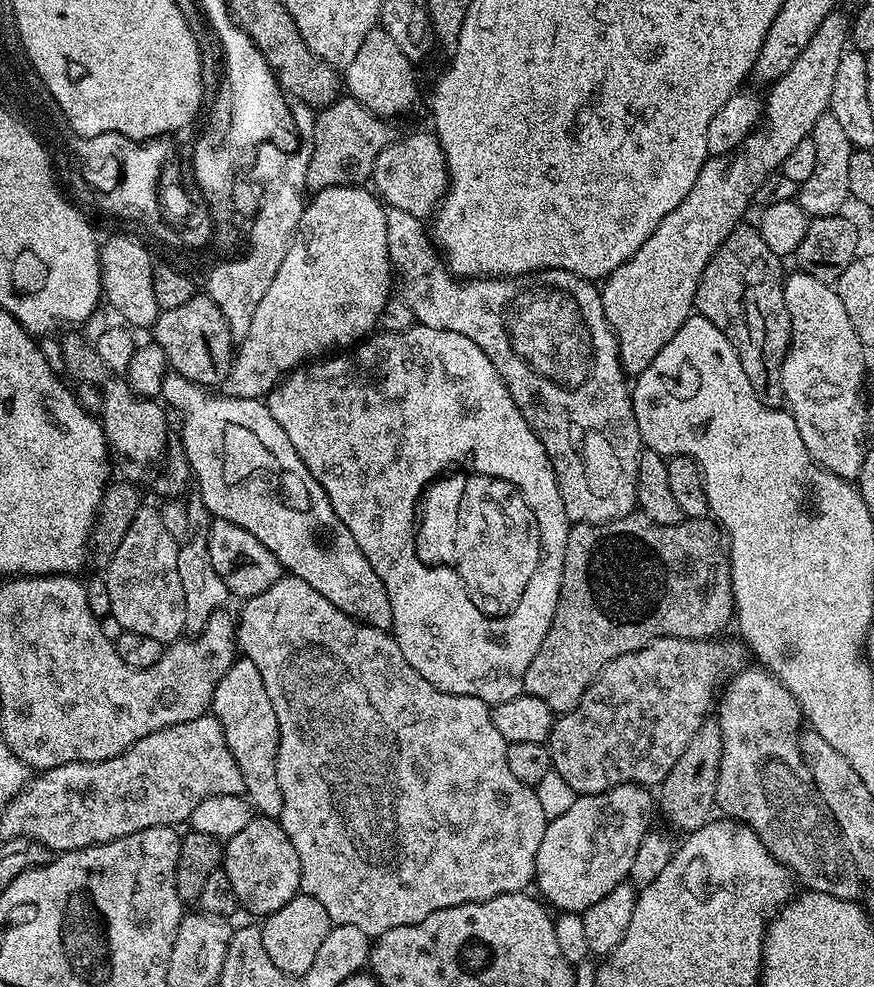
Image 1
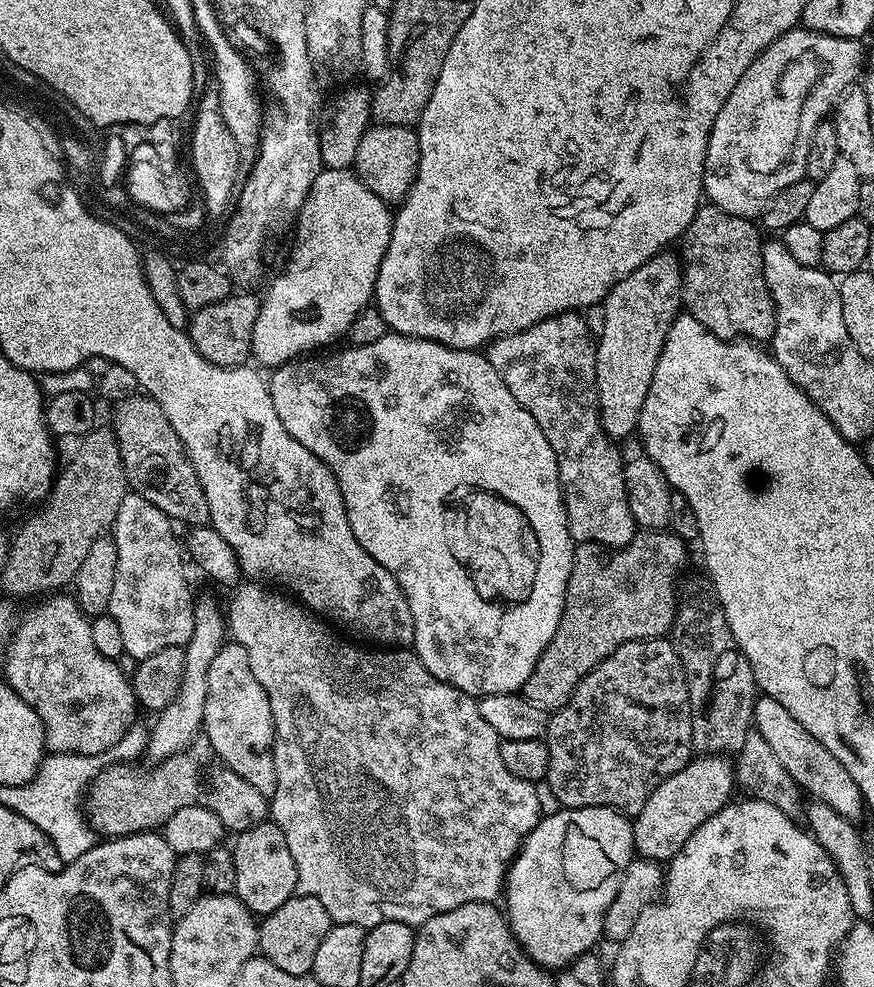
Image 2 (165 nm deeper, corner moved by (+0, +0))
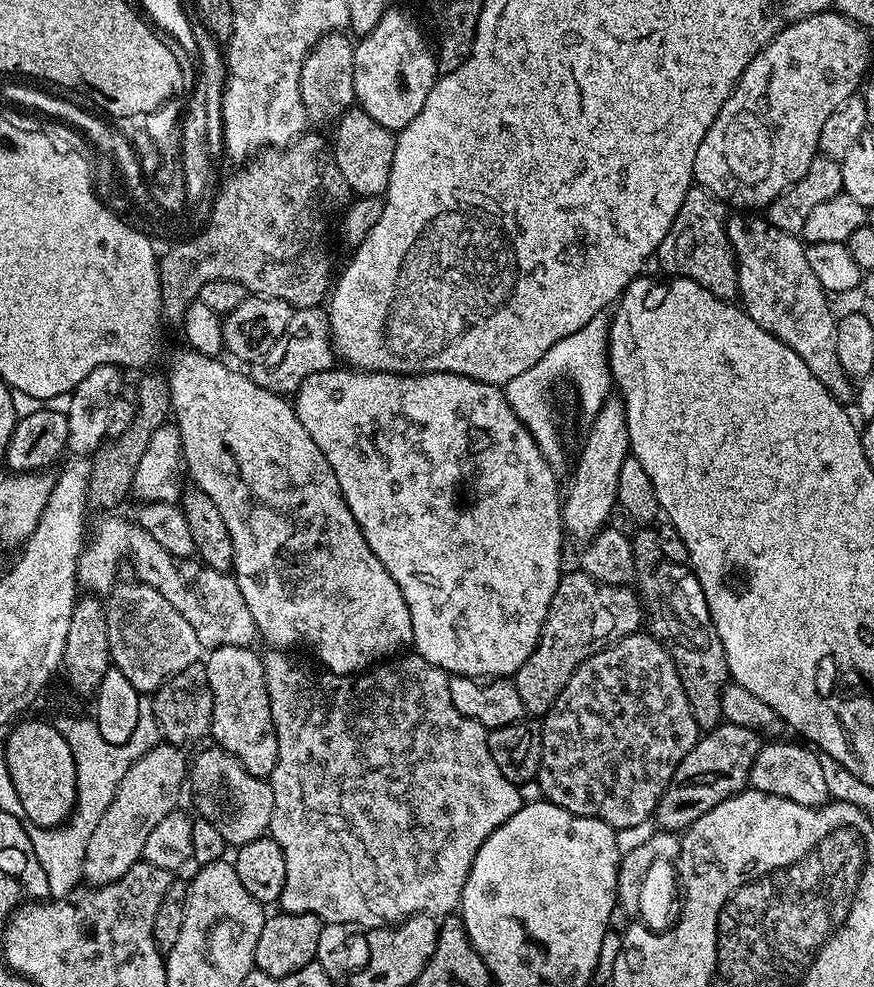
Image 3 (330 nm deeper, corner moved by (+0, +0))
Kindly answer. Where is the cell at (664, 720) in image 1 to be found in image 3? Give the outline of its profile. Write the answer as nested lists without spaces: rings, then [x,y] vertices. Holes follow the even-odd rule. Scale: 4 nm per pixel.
[[[647,631],[633,632],[632,635],[623,636],[620,640],[615,640],[613,644],[608,645],[607,648],[603,648],[601,652],[596,652],[590,658],[586,658],[586,662],[582,662],[578,666],[578,670],[574,670],[574,674],[570,674],[570,682],[566,682],[562,694],[558,694],[554,706],[550,706],[550,710],[542,718],[542,727],[540,728],[542,754],[540,755],[540,769],[535,780],[541,784],[543,799],[570,814],[598,818],[617,830],[626,826],[638,826],[638,822],[646,822],[655,813],[656,804],[671,782],[675,768],[686,757],[686,754],[694,749],[701,735],[702,729],[698,726],[698,722],[690,710],[686,690],[682,686],[680,675],[670,654]]]

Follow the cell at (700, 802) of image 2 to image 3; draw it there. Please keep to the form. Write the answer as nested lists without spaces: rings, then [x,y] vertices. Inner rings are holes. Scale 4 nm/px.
[[[722,722],[701,735],[694,749],[675,768],[671,782],[656,804],[654,820],[665,832],[679,833],[749,783],[751,766],[762,747],[762,738],[755,730]]]

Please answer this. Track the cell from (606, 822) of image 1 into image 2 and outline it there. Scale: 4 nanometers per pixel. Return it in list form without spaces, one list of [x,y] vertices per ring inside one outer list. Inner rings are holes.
[[[561,808],[540,819],[512,859],[502,893],[502,900],[508,903],[508,925],[524,953],[541,968],[564,970],[582,954],[593,951],[604,936],[606,906],[614,902],[620,876],[633,858],[632,820],[622,812],[612,808]]]

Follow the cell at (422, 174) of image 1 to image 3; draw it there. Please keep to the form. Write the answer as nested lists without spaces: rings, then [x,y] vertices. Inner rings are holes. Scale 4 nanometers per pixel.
[[[353,106],[335,121],[335,128],[336,137],[331,137],[330,147],[338,170],[342,170],[342,178],[346,178],[357,197],[383,197],[390,182],[390,166],[394,166],[396,149],[396,136],[388,129],[391,127],[383,120],[370,118],[359,106]]]

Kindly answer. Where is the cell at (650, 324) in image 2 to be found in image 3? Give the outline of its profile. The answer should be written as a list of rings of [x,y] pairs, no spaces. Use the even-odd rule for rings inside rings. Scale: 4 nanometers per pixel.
[[[608,398],[603,406],[598,410],[596,416],[591,417],[588,433],[584,436],[584,445],[580,448],[580,457],[576,460],[576,469],[572,472],[572,481],[566,484],[566,495],[562,500],[562,515],[564,517],[564,531],[569,537],[572,536],[579,542],[587,542],[593,536],[599,534],[601,528],[609,523],[608,515],[611,514],[612,508],[617,507],[618,501],[618,470],[622,470],[622,462],[630,454],[628,443],[630,434],[626,426],[626,410],[624,402],[619,398]]]

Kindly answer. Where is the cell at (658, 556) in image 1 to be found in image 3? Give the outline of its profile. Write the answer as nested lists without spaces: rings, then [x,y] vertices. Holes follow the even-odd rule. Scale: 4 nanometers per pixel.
[[[565,571],[558,582],[558,590],[554,590],[554,598],[550,598],[550,610],[534,654],[522,662],[514,677],[525,713],[529,717],[536,716],[532,718],[543,718],[550,706],[554,706],[558,694],[562,694],[566,682],[570,682],[570,674],[574,674],[586,658],[641,628],[642,605],[631,587],[599,584],[585,572]]]

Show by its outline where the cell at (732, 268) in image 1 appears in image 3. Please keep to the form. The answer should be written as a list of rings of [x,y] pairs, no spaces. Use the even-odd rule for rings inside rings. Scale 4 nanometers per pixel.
[[[693,186],[682,198],[682,210],[674,218],[670,230],[666,230],[666,238],[656,247],[655,263],[660,263],[669,277],[685,276],[687,280],[698,282],[710,294],[731,301],[737,295],[736,257],[728,241],[726,227],[726,205],[705,188]]]

